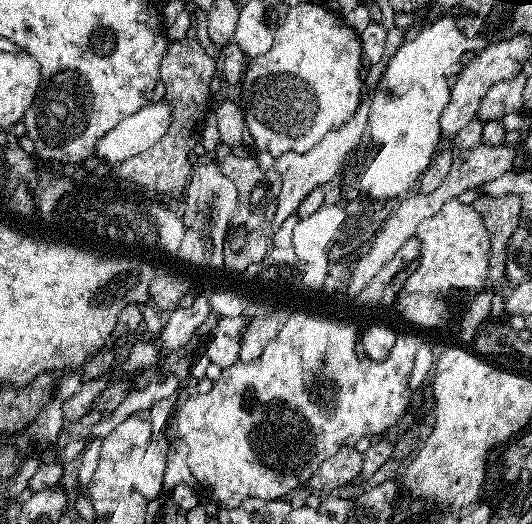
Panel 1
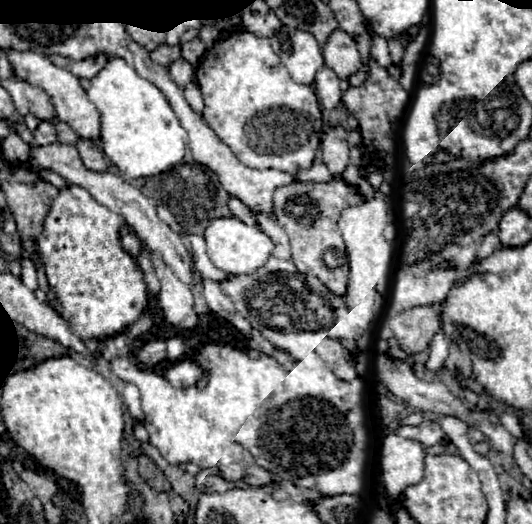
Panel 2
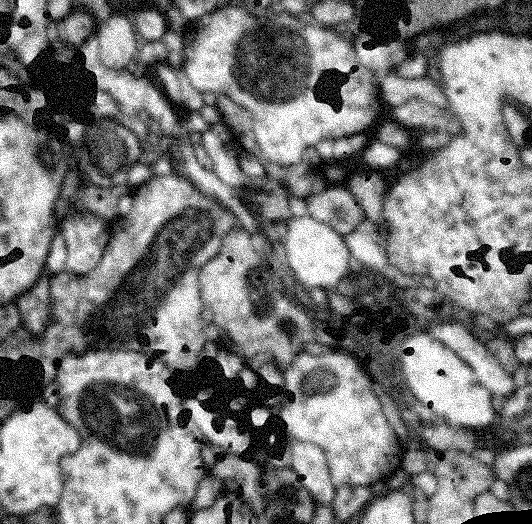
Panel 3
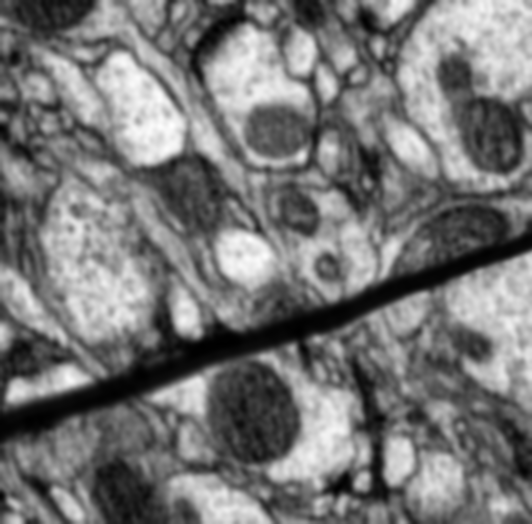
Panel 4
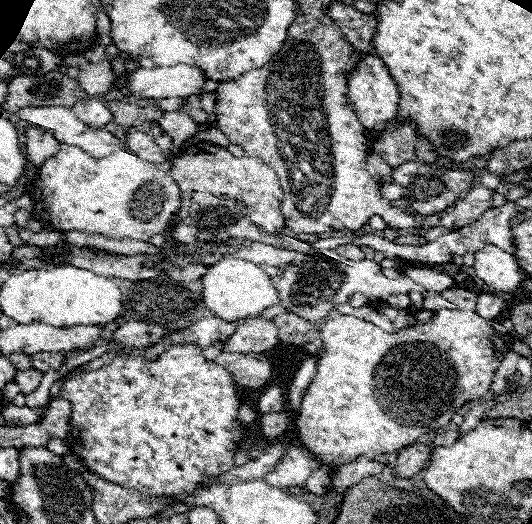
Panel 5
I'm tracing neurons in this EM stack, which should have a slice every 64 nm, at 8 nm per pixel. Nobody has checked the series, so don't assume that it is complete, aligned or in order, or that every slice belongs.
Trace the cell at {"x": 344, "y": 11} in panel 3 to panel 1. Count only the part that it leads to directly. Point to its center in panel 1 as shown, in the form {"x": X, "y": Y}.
{"x": 343, "y": 468}

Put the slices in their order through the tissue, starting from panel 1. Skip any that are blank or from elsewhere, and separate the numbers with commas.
1, 2, 4, 5, 3

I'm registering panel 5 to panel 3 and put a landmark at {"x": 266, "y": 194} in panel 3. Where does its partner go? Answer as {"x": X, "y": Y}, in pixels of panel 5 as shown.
{"x": 322, "y": 292}

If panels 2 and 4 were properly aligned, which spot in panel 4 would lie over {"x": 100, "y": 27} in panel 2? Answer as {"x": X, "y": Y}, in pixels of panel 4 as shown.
{"x": 102, "y": 11}

